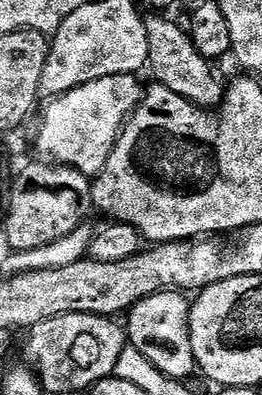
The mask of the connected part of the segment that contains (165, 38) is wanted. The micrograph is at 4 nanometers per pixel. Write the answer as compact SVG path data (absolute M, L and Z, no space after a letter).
M155 16L159 18L146 19L147 35L149 36L149 56L147 66L156 83L169 92L177 92L185 100L189 100L195 106L204 108L217 108L223 103L224 83L219 83L220 75L211 71L212 63L197 48L193 48L193 40L186 29L183 30L175 22L163 18L167 16Z

